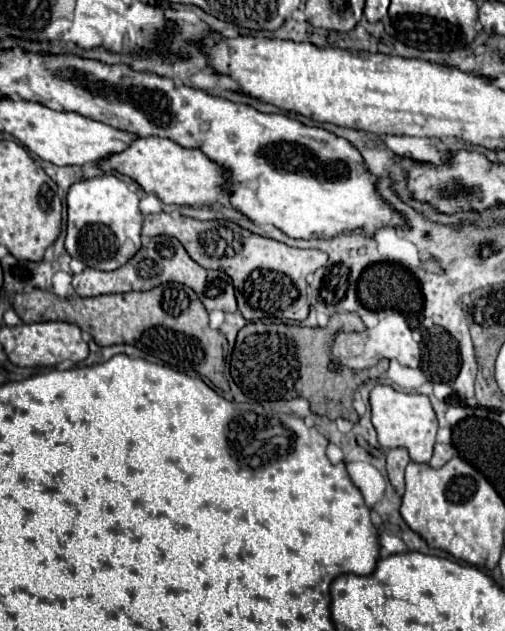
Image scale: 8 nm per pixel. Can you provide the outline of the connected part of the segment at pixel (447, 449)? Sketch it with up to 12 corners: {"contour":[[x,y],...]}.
{"contour":[[435,444],[431,468],[441,468],[457,450],[451,444]]}

